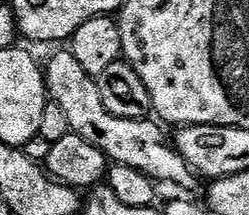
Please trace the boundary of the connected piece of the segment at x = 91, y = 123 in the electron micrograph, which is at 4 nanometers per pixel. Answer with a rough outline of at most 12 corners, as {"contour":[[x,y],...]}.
{"contour":[[68,50],[43,68],[70,133],[154,182],[195,181],[156,119],[115,118]]}

